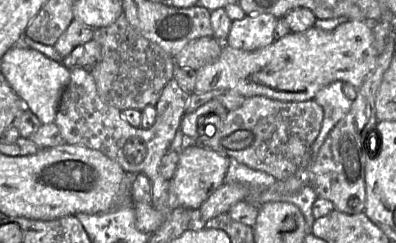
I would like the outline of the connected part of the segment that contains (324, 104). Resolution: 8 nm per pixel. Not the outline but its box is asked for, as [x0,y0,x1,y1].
[311,81,352,161]

